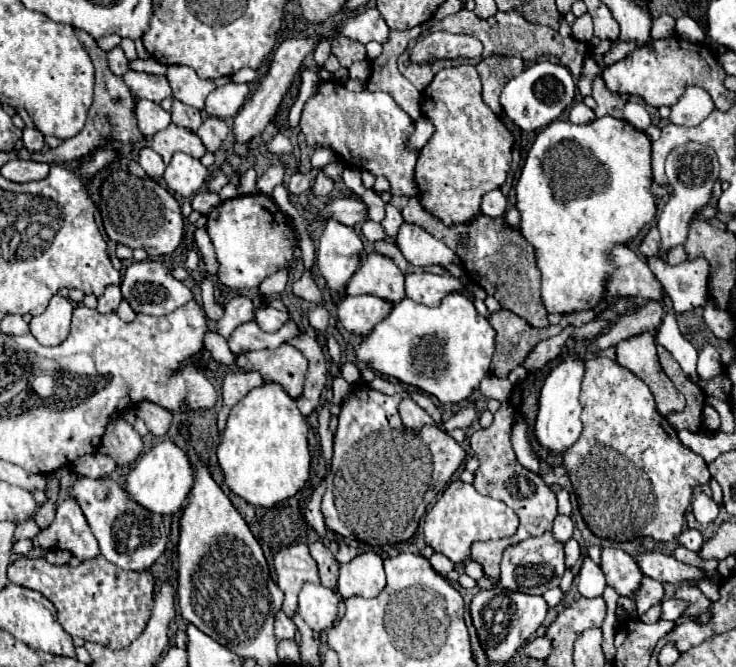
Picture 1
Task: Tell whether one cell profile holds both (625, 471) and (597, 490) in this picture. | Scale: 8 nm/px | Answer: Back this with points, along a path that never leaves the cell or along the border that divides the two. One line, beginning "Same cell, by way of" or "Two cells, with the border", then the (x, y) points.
Same cell, by way of (607, 480)

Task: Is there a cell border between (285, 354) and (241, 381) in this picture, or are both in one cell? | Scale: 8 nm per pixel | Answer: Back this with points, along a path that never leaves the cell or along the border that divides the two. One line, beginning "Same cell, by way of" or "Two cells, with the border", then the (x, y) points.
Two cells, with the border (235, 368), (244, 371), (259, 371), (263, 375), (263, 378), (265, 379), (266, 383)

